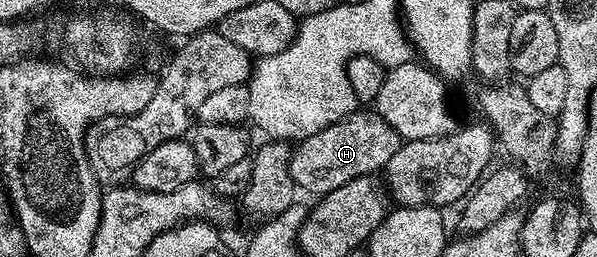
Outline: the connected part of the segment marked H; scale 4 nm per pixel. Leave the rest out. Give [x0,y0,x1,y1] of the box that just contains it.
[290,110,402,198]

